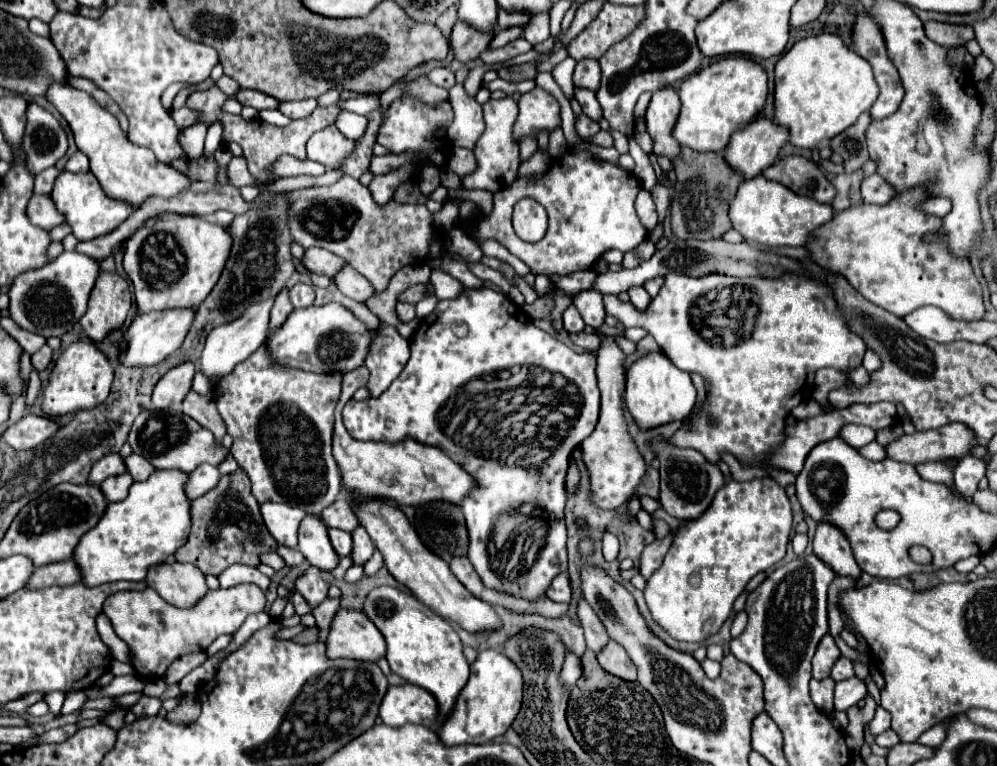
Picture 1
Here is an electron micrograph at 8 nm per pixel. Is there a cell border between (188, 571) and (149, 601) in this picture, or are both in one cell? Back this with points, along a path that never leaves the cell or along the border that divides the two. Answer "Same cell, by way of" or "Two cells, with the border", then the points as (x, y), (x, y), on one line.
Two cells, with the border (147, 587), (153, 588), (168, 604), (181, 609), (195, 608), (196, 604), (200, 602), (209, 590)

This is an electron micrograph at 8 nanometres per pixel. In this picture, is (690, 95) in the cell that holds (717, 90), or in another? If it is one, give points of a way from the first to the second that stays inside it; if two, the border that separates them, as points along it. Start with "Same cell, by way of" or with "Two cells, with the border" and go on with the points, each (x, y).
Same cell, by way of (700, 88)

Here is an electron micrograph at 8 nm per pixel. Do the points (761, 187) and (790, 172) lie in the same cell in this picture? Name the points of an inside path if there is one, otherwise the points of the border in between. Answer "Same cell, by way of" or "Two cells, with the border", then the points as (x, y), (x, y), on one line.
Two cells, with the border (762, 174), (768, 180), (775, 180), (780, 184), (784, 184), (785, 187), (790, 188), (796, 194), (800, 194), (800, 196), (818, 201)

